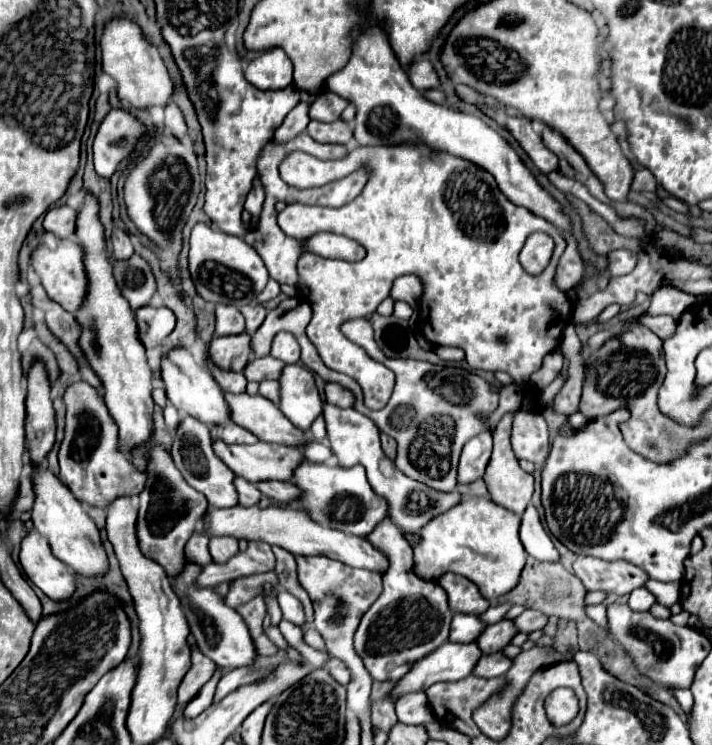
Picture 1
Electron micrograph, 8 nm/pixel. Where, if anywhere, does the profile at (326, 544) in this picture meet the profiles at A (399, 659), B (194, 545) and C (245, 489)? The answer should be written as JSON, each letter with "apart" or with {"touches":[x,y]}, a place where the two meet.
{"A":{"touches":[380,550]},"B":{"touches":[206,530]},"C":{"touches":[247,506]}}

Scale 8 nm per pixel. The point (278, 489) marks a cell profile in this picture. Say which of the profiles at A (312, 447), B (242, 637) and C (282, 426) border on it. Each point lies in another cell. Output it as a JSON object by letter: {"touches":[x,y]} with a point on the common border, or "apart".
{"A":"apart","B":"apart","C":"apart"}

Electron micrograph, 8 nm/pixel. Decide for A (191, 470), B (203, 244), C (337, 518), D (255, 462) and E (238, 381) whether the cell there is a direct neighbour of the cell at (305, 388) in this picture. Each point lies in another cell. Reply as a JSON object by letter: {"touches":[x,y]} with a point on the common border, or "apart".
{"A":"apart","B":"apart","C":"apart","D":"apart","E":"apart"}

